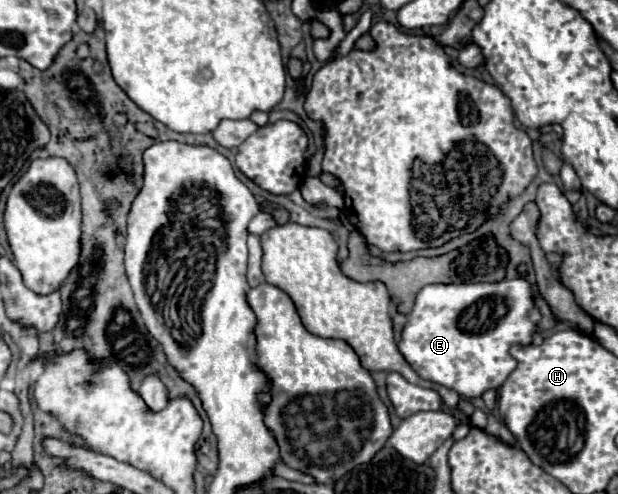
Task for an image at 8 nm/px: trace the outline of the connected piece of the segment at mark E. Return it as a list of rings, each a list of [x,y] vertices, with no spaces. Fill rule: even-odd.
[[[526,278],[470,284],[430,284],[418,292],[398,348],[420,378],[452,388],[460,396],[476,398],[490,388],[502,386],[510,370],[516,366],[514,358],[510,356],[510,348],[514,344],[528,346],[532,342],[532,334],[540,330],[540,318],[536,294]]]

